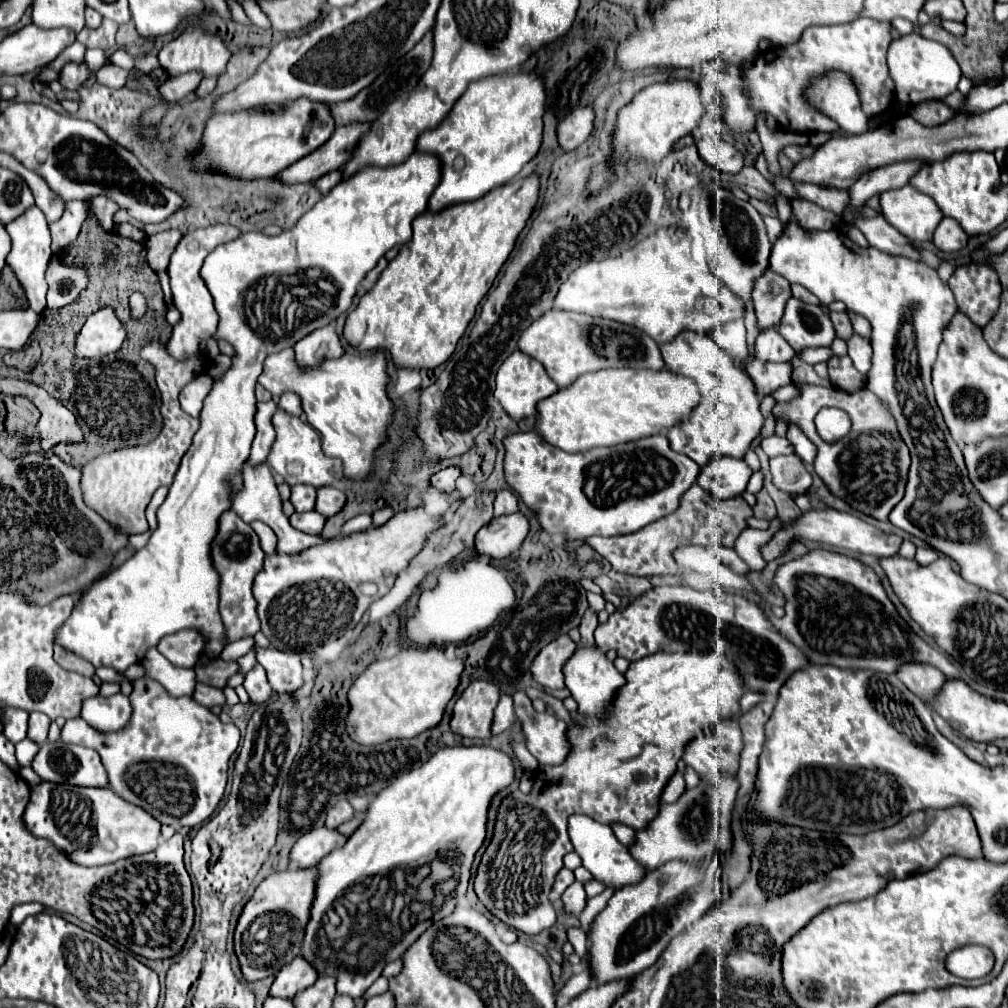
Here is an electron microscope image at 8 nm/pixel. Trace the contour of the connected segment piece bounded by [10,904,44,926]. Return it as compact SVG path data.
M20 904L20 906L16 906L16 908L12 910L12 914L10 914L10 924L20 926L20 922L22 922L24 918L28 918L30 914L38 914L38 912L42 912L42 910L44 910L42 904Z

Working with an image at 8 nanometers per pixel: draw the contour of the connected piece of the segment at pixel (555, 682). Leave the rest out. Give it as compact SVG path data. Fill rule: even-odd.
M568 634L558 636L556 640L552 640L552 644L544 646L540 654L534 658L530 666L532 678L544 688L564 688L562 666L572 656L574 650L576 644Z

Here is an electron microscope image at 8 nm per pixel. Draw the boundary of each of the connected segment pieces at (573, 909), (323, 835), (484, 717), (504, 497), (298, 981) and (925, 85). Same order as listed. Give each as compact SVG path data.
M574 882L566 888L566 892L562 894L562 902L564 902L564 908L570 912L570 914L578 914L580 910L584 910L586 906L586 892L584 892L584 886L582 882Z
M316 828L304 834L290 850L290 864L298 864L298 868L312 868L332 850L340 848L346 842L346 836L336 830Z
M473 681L454 706L450 728L466 738L490 738L492 712L499 701L500 693L500 688L492 681Z
M500 490L496 492L496 500L494 500L494 516L502 516L502 514L514 514L518 510L518 500L510 490Z
M298 956L296 960L292 960L292 964L286 964L276 974L276 980L270 988L270 996L294 998L298 992L308 988L312 982L316 982L316 978L318 978L316 970Z
M916 32L892 40L888 48L888 68L895 83L895 96L905 106L916 105L924 100L944 100L956 90L962 70L952 52L934 40L928 40Z

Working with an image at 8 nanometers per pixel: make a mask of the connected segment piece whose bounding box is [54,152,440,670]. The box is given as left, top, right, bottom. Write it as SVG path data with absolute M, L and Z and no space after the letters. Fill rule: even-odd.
M414 152L406 162L392 168L364 168L350 180L342 180L334 186L310 212L306 212L292 228L278 236L264 236L260 232L246 232L232 242L216 246L200 274L212 294L219 323L214 339L223 339L234 348L232 366L212 384L210 394L204 400L200 412L200 430L194 434L192 446L182 458L174 484L158 508L158 528L152 532L148 544L140 548L130 560L114 568L106 576L98 578L74 604L70 618L58 628L54 644L68 652L74 652L94 668L108 666L114 670L126 670L138 664L148 648L154 648L162 636L174 634L184 628L196 628L206 638L208 656L218 656L224 648L224 626L218 614L218 574L210 560L210 542L218 530L218 516L230 508L230 492L242 484L240 468L250 456L250 444L256 434L254 412L256 398L254 388L262 372L264 360L288 346L294 346L300 338L334 322L344 314L354 300L360 280L376 262L394 246L402 246L412 238L412 220L426 210L428 198L440 182L440 160L436 156ZM282 290L290 294L286 302L286 322L280 332L278 302Z

